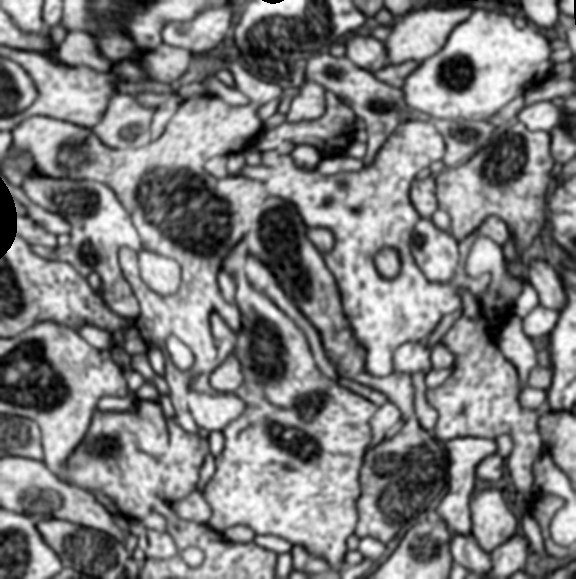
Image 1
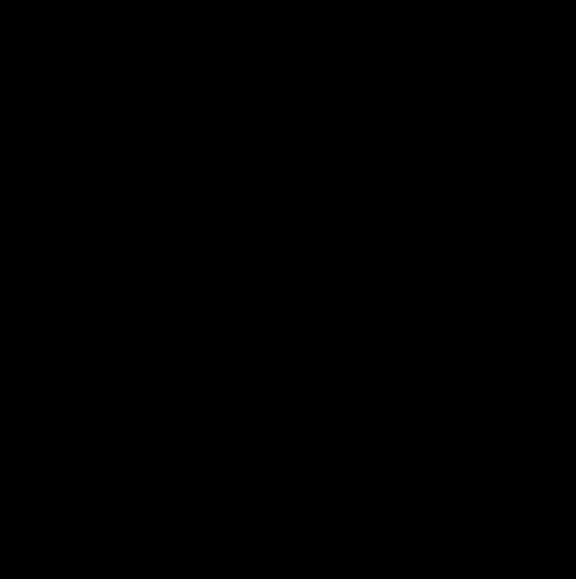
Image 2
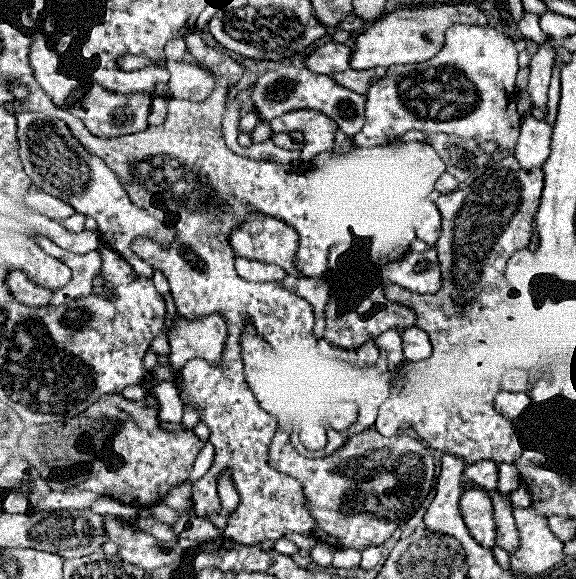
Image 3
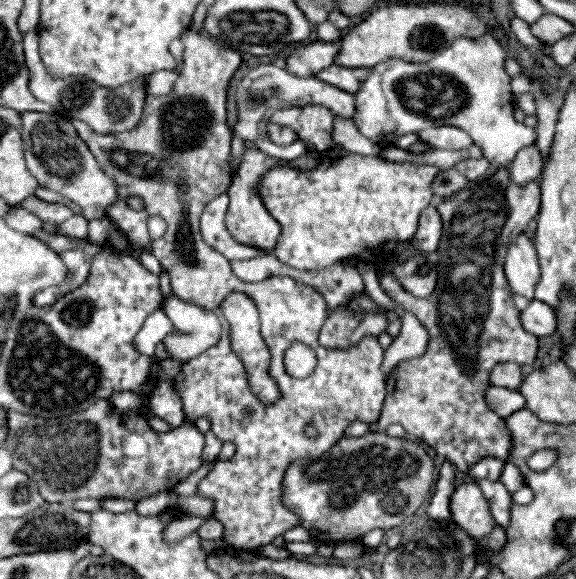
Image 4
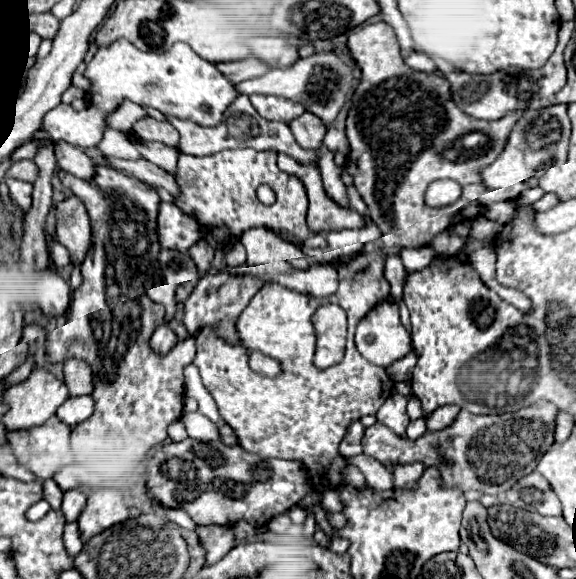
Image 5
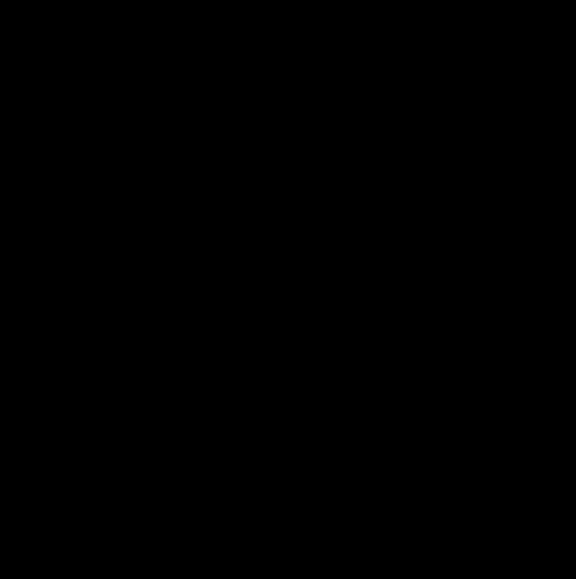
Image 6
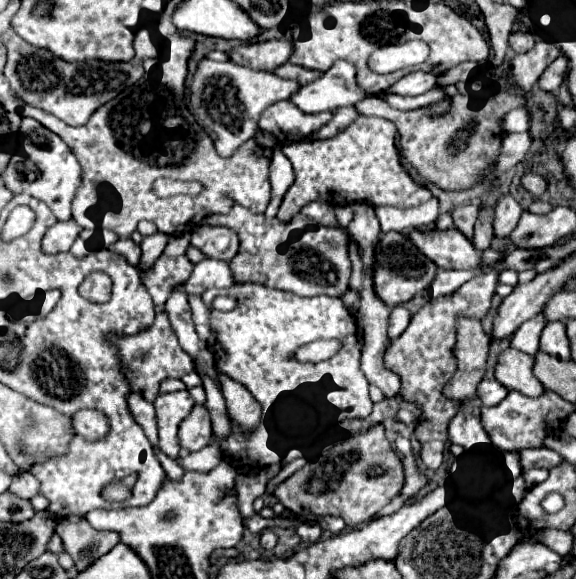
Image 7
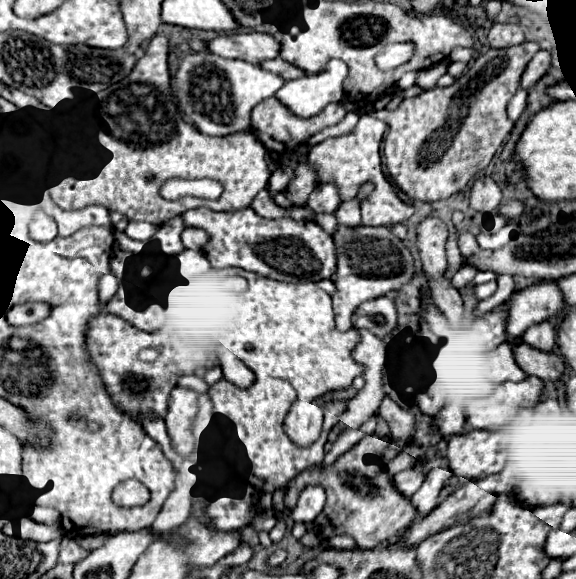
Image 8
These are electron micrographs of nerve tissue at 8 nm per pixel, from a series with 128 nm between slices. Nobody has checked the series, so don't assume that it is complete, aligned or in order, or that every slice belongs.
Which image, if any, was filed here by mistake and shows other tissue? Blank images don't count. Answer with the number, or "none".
none

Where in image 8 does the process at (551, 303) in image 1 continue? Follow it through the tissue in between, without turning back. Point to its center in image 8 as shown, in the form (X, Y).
(485, 196)

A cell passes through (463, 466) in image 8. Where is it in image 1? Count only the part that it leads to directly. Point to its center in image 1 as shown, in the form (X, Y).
(491, 524)

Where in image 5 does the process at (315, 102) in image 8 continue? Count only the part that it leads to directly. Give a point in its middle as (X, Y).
(184, 86)

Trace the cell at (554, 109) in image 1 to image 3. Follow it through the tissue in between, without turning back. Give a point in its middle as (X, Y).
(533, 146)

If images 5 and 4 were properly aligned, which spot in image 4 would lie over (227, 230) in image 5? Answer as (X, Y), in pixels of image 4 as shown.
(372, 234)

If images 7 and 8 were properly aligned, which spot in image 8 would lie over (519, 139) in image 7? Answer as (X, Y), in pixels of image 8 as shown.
(505, 128)

